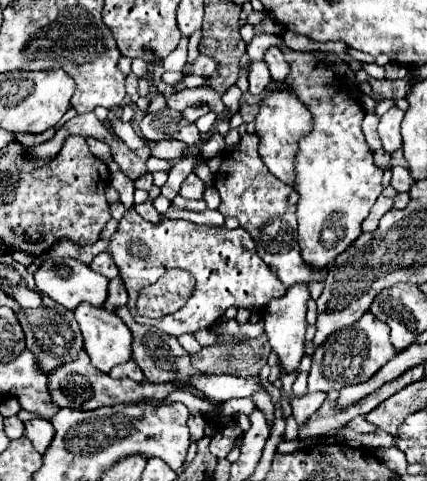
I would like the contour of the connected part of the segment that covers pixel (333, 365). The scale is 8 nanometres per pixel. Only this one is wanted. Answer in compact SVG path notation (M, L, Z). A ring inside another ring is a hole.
M364 313L354 325L338 329L332 333L312 355L312 369L308 375L308 389L312 391L330 391L344 389L346 385L358 385L368 381L384 363L396 355L394 345L390 343L390 327L384 321L378 321L372 313Z

